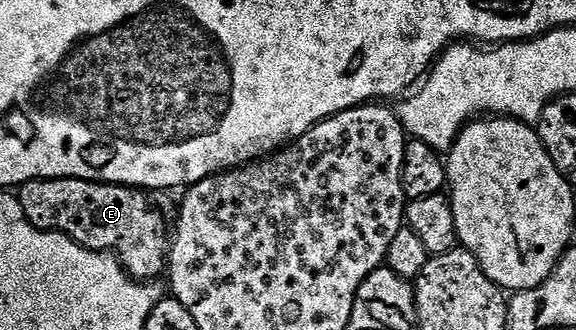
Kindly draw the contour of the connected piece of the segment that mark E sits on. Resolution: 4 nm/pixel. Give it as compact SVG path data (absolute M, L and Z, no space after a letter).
M51 178L32 180L20 185L19 199L23 214L31 226L44 232L62 232L79 246L92 252L107 252L121 261L122 268L138 282L156 281L156 276L166 271L171 256L171 232L165 229L161 212L148 200L140 188L123 184L102 184L100 180L76 180L75 178Z

